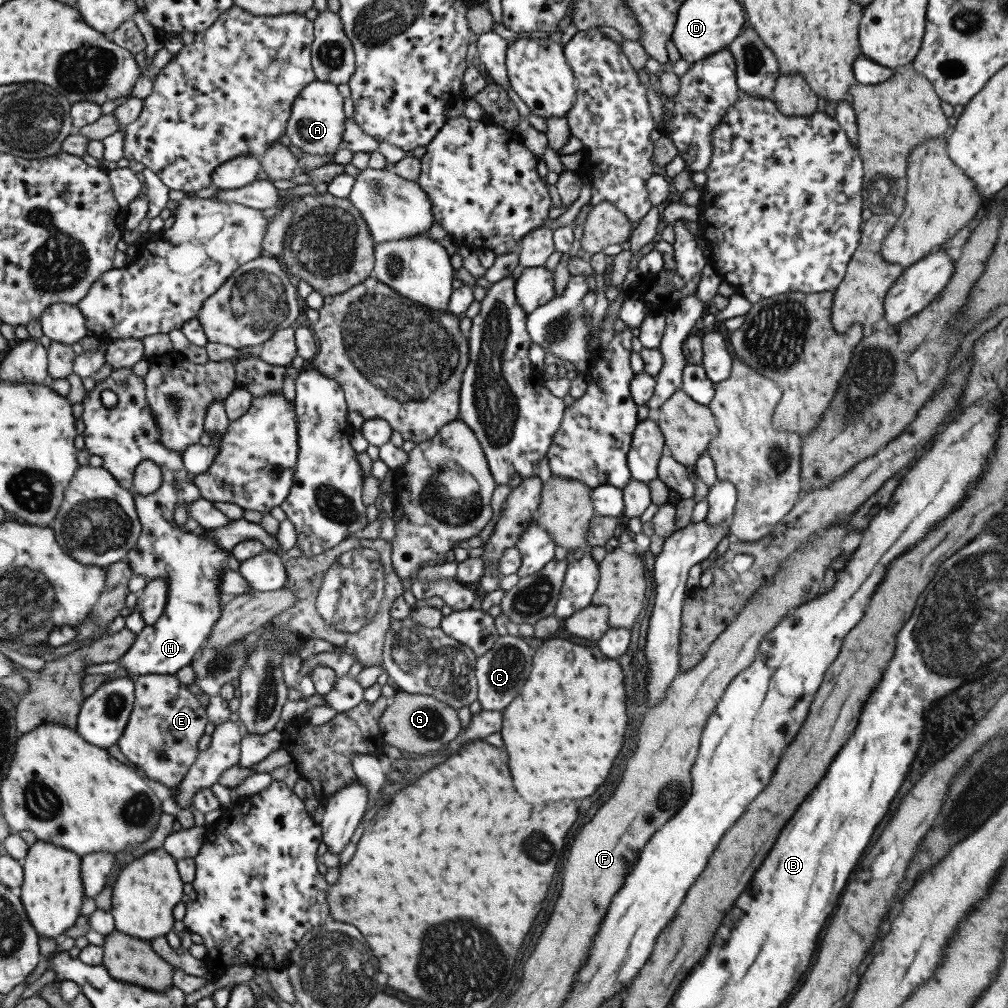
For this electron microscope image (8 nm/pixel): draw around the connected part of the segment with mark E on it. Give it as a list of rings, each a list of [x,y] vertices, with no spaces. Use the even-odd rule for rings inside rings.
[[[144,674],[136,680],[136,705],[124,737],[118,745],[125,757],[141,769],[140,773],[168,788],[171,787],[171,790],[176,789],[199,758],[200,741],[205,737],[207,722],[209,717],[206,706],[201,706],[201,702],[189,691],[187,684],[182,684],[176,675]]]

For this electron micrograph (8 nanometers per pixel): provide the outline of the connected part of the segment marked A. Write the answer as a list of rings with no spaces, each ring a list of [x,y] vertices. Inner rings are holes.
[[[315,81],[308,84],[296,98],[292,108],[292,116],[288,120],[286,134],[291,144],[302,152],[324,155],[340,148],[345,134],[345,97],[336,83]]]

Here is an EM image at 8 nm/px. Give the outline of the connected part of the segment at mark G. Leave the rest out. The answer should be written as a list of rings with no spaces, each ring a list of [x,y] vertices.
[[[400,690],[391,698],[391,703],[380,720],[381,732],[385,736],[385,743],[408,751],[435,752],[435,750],[449,750],[453,748],[453,741],[461,735],[461,718],[455,707],[449,706],[441,699],[428,694],[413,694]]]

